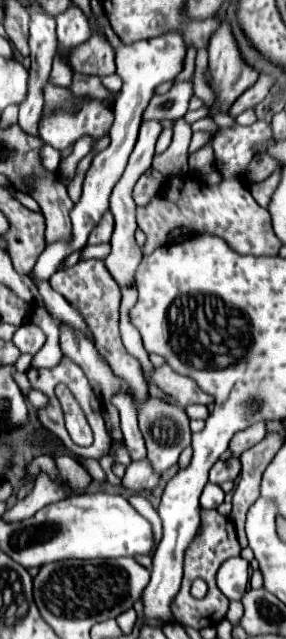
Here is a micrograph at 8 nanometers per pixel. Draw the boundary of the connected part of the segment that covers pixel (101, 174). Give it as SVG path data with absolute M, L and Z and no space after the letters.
M104 17L102 19L104 23L104 29L106 29L106 35L110 39L110 45L114 47L116 51L116 67L118 67L118 75L122 79L122 91L120 91L120 97L114 105L114 123L112 123L112 129L110 129L110 147L100 151L88 173L86 173L86 179L84 179L84 187L82 187L82 197L80 201L74 205L74 209L70 211L70 219L72 219L72 241L70 243L64 243L64 241L58 241L58 243L52 243L44 249L44 253L38 257L38 263L34 265L34 275L38 279L50 279L52 273L56 273L60 261L64 257L68 257L72 251L76 249L82 249L86 243L88 243L88 235L90 231L94 229L94 225L102 219L102 215L108 211L108 199L110 199L110 191L112 187L116 185L116 181L120 179L120 175L124 173L124 167L128 163L128 157L134 149L134 143L136 143L136 137L138 137L138 129L140 129L140 119L142 119L142 111L146 109L148 101L154 97L154 87L164 83L164 81L172 81L180 71L182 71L182 65L184 65L184 39L180 37L180 33L172 31L172 33L166 33L162 37L156 37L156 39L146 39L146 41L138 41L138 43L132 43L132 45L122 45L122 41L116 37L116 33L112 31L108 19Z

